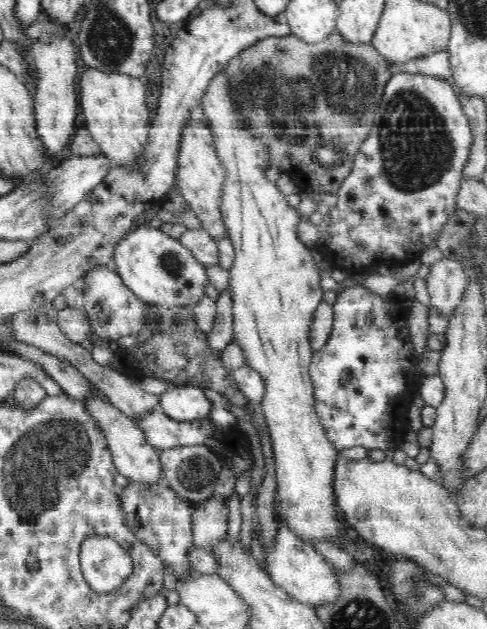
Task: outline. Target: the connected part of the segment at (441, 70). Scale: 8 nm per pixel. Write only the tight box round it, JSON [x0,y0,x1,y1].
[387,51,451,80]

